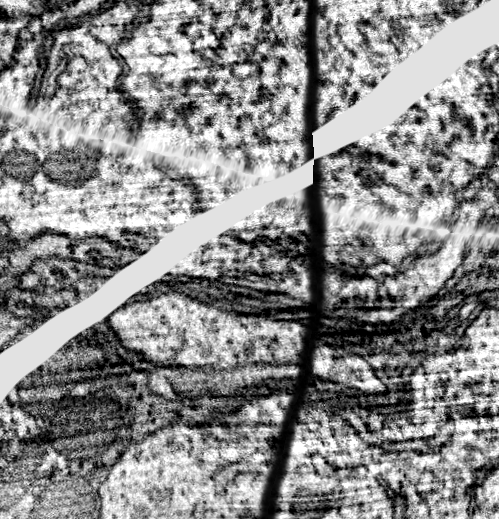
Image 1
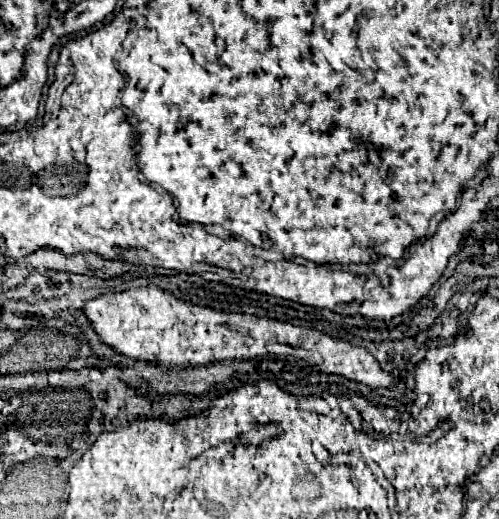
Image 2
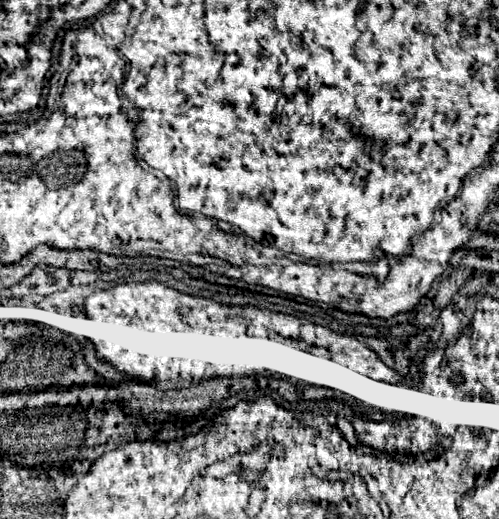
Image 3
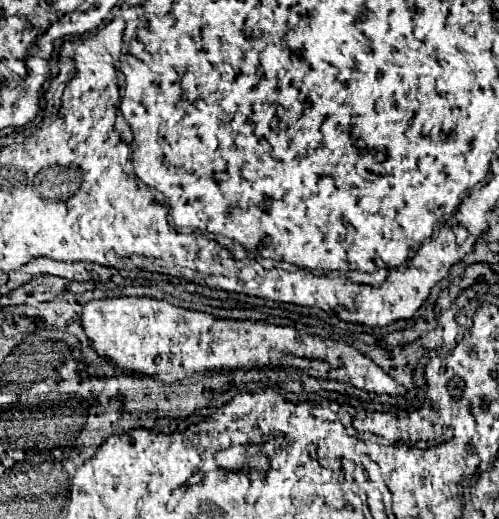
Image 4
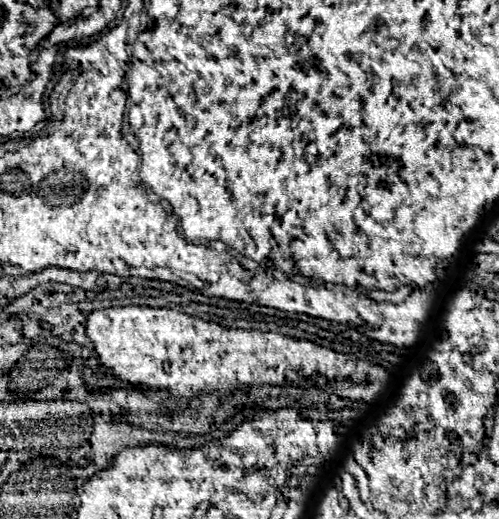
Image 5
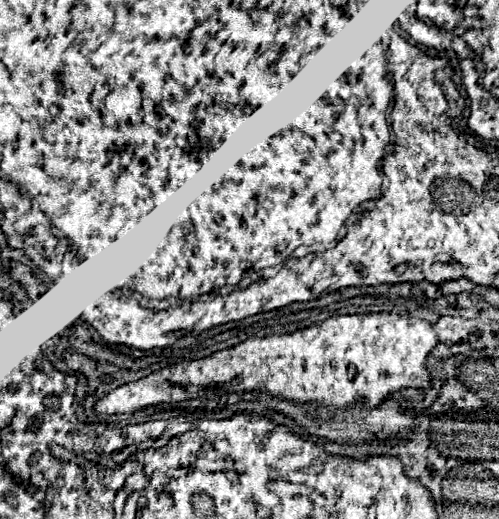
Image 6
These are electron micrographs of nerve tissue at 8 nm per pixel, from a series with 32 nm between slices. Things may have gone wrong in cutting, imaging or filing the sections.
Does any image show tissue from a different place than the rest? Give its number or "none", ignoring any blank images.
none

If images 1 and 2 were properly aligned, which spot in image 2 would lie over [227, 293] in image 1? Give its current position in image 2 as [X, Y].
[202, 284]

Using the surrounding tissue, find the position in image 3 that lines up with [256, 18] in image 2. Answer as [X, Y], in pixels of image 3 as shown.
[259, 2]

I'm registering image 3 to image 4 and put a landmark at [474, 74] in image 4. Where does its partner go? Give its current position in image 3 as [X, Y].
[475, 69]

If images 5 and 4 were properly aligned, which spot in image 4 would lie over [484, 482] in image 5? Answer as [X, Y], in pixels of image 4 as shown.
[498, 491]

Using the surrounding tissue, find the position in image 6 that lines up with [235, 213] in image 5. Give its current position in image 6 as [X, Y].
[286, 215]

